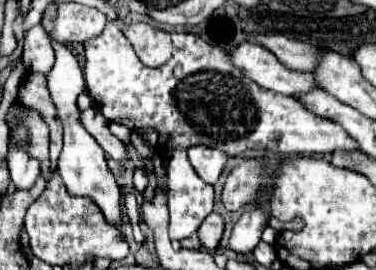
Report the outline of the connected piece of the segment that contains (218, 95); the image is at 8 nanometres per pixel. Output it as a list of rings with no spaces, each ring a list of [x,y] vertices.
[[[108,23],[106,29],[100,33],[100,37],[84,41],[86,85],[88,85],[88,93],[96,101],[102,115],[108,121],[126,125],[130,131],[154,129],[158,133],[160,145],[157,145],[157,149],[161,152],[164,158],[162,161],[166,167],[166,181],[162,189],[168,197],[170,239],[180,241],[196,233],[202,221],[212,213],[215,204],[213,186],[206,185],[188,161],[186,151],[192,145],[218,147],[232,157],[242,155],[246,149],[266,149],[272,153],[280,153],[284,157],[322,155],[322,153],[334,153],[336,149],[358,151],[358,143],[338,123],[308,111],[296,97],[286,97],[286,95],[258,87],[254,81],[244,77],[232,65],[230,55],[222,51],[220,47],[206,43],[204,39],[192,33],[172,33],[172,43],[174,43],[174,55],[168,63],[164,63],[162,67],[146,67],[136,57],[136,53],[132,51],[130,43],[126,41],[126,37],[116,23]]]

